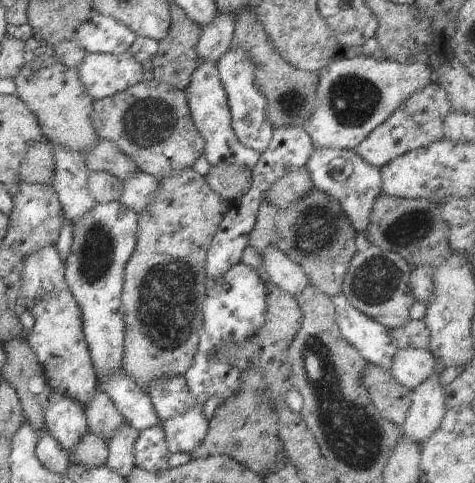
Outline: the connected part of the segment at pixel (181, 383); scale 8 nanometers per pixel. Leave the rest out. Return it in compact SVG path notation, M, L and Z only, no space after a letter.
M184 375L155 380L150 384L148 393L154 412L162 422L174 416L182 416L194 406L194 396L190 394Z

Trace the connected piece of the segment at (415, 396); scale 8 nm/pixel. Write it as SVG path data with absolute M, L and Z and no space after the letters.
M437 362L437 373L432 374L418 388L411 390L410 408L401 426L406 438L420 447L422 442L426 442L440 428L440 422L446 414L443 388L440 386L441 369L440 363Z

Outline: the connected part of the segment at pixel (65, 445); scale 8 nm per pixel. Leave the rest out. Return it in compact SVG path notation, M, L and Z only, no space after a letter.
M53 392L48 399L44 422L50 436L66 451L69 465L72 466L72 450L89 433L84 409L72 398Z

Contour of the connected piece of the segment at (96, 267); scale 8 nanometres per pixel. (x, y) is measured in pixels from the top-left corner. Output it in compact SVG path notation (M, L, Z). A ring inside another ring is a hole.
M121 202L98 204L73 224L72 250L65 260L65 278L74 300L80 306L82 328L89 346L97 380L112 370L122 369L125 333L121 292L124 269L136 250L138 216Z

